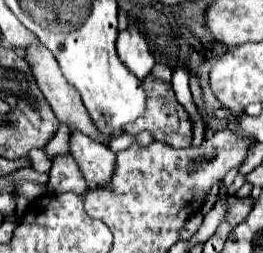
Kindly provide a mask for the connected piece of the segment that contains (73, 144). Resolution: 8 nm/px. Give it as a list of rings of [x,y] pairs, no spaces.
[[[72,129],[70,131],[70,155],[76,159],[82,175],[86,177],[90,187],[100,187],[110,181],[112,169],[116,163],[116,153],[88,135]]]

